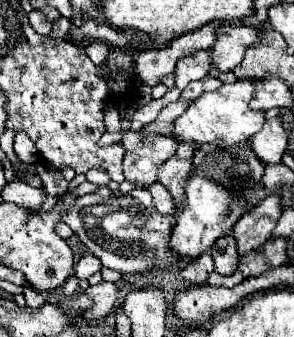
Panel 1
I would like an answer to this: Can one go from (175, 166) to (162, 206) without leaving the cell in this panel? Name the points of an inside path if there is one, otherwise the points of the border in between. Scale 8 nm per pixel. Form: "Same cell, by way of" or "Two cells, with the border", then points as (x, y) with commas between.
Two cells, with the border (156, 181), (158, 183), (161, 183), (164, 187), (166, 187), (166, 189), (172, 194), (176, 211)

